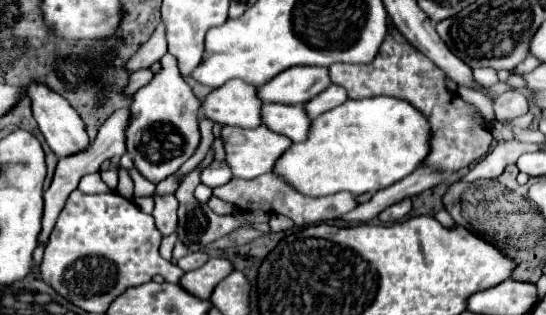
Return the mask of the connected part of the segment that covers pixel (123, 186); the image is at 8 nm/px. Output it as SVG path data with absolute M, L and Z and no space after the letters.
M120 168L120 182L118 182L118 192L120 194L124 194L124 198L132 198L132 190L134 190L134 186L132 186L132 178L128 176L128 172L124 170L124 168Z

